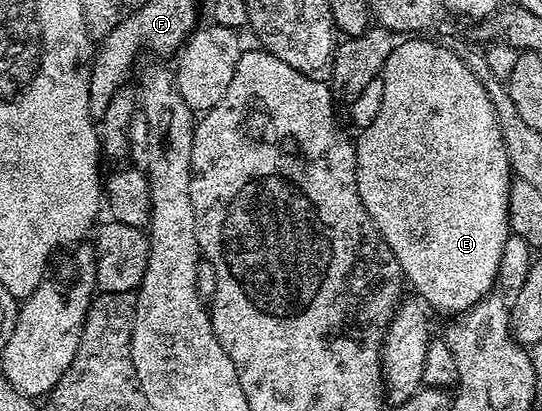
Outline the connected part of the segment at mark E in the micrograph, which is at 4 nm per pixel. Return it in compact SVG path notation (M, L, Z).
M410 36L399 41L394 47L392 56L384 64L380 75L382 99L378 102L378 111L374 119L366 126L366 131L356 138L356 188L360 192L360 200L364 208L368 208L368 216L376 224L380 236L392 248L392 256L402 269L402 277L407 283L414 285L413 293L426 303L431 311L439 310L442 314L465 315L466 311L495 289L500 268L500 256L504 252L504 244L509 240L510 209L508 208L508 192L512 181L512 171L508 152L505 150L504 136L501 135L500 124L493 108L493 102L485 91L484 84L469 70L468 64L455 54L449 45L441 46L438 42L429 42L426 36Z

